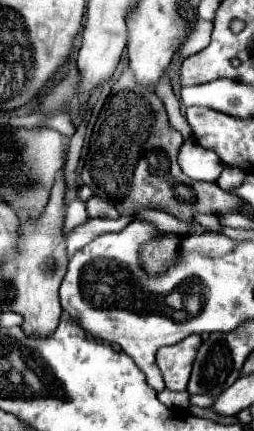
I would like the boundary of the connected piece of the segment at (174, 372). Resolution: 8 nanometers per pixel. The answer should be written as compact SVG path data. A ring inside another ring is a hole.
M192 334L174 346L162 346L156 352L156 364L164 374L168 390L186 390L196 352L202 344L200 334Z

